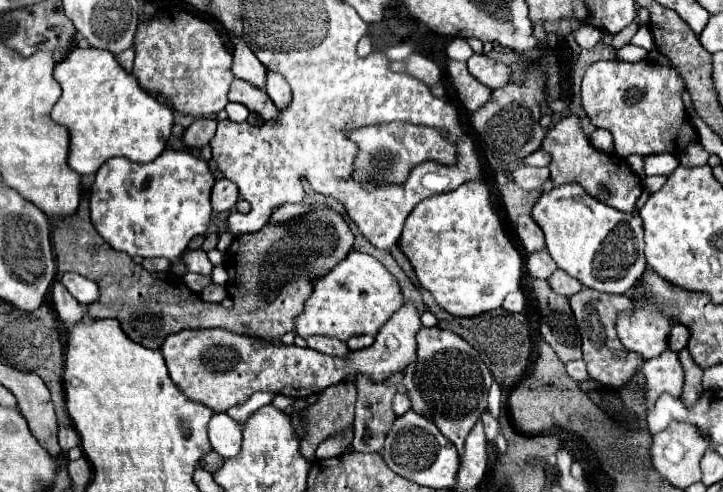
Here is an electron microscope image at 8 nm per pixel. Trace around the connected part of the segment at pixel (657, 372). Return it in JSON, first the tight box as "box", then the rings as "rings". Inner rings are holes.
{"box":[642,350,684,408],"rings":[[[664,350],[660,356],[650,358],[642,366],[642,374],[646,378],[646,406],[650,408],[654,400],[662,394],[682,394],[682,384],[684,384],[684,372],[678,360],[678,354],[672,350]]]}

